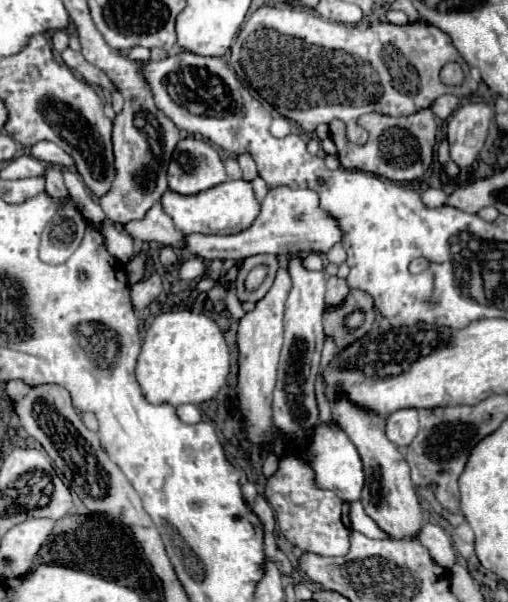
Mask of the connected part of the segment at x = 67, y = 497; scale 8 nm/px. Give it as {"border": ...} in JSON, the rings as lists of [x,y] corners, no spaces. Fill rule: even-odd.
{"border":[[[47,469],[47,477],[51,479],[53,493],[49,497],[49,505],[41,507],[41,509],[35,509],[35,515],[37,517],[63,517],[71,509],[71,493],[61,483],[61,479],[55,473],[51,473],[51,469]]]}

